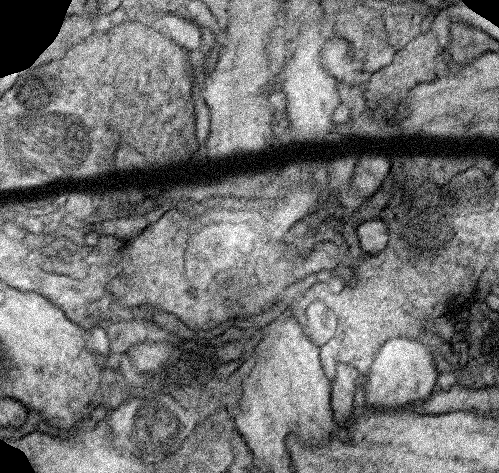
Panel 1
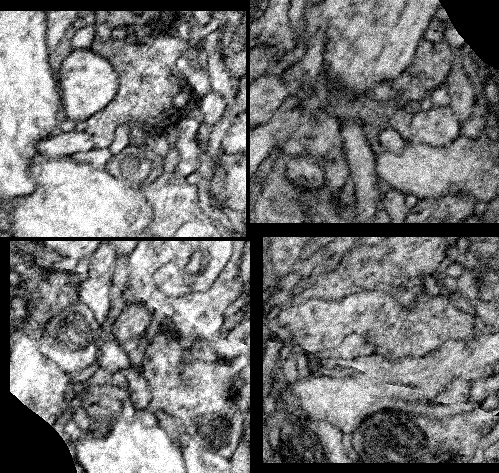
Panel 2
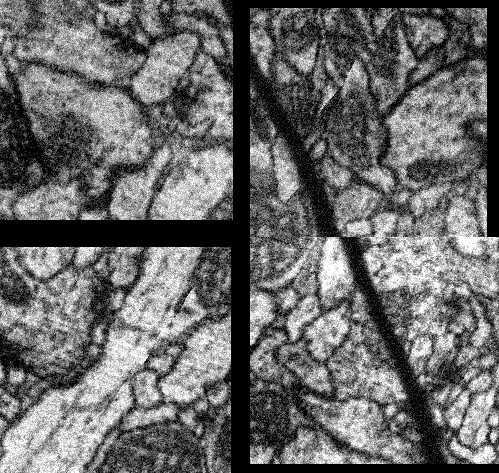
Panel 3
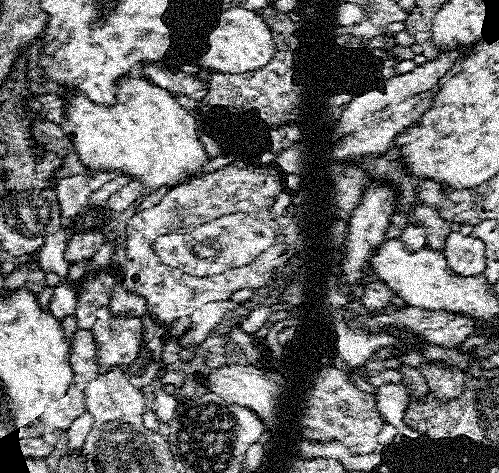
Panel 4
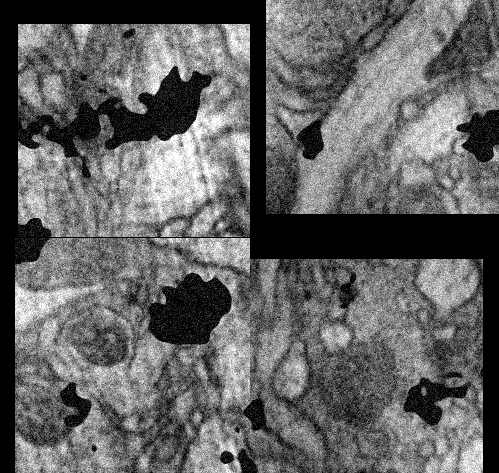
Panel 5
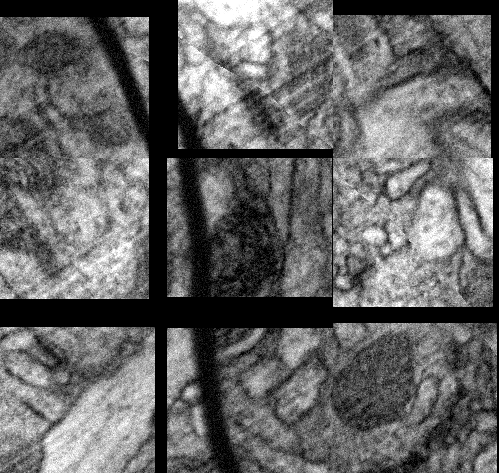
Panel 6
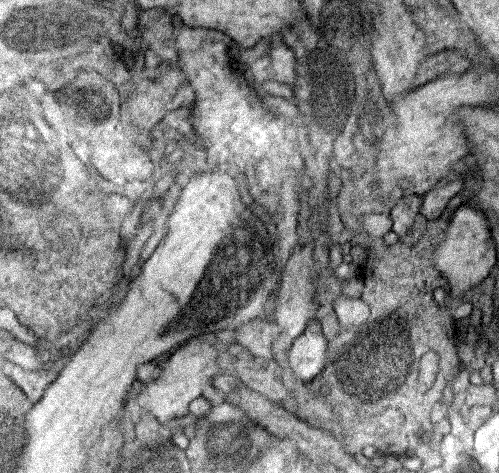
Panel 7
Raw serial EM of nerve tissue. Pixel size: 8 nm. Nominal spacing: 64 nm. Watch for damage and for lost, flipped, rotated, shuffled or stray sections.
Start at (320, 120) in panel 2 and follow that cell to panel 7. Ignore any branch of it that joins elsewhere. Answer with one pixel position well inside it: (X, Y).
(267, 380)

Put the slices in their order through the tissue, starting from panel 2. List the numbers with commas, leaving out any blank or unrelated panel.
2, 4, 1, 5, 7, 6, 3

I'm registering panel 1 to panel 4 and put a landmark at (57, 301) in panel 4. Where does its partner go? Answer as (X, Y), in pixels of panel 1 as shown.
(95, 345)

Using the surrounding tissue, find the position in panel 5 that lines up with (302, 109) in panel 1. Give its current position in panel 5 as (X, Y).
(430, 120)

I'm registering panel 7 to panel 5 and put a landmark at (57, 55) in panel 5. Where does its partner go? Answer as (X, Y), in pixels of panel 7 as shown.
(289, 32)

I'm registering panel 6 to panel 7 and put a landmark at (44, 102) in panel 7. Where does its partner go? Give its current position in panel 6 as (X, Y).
(59, 128)

